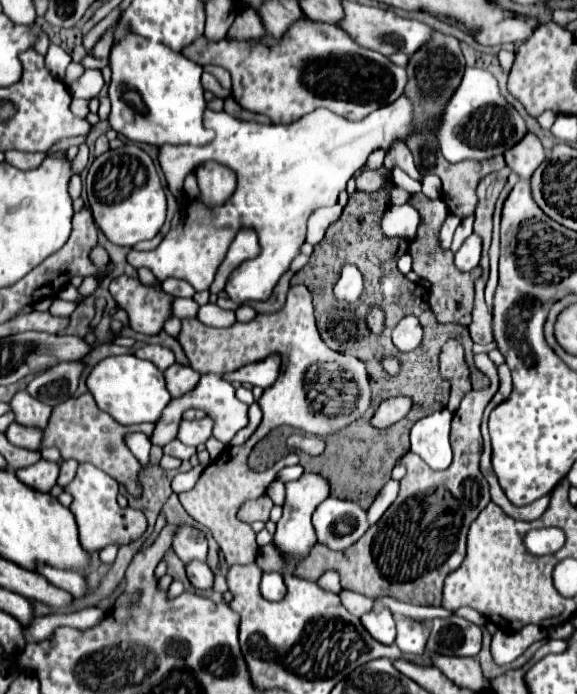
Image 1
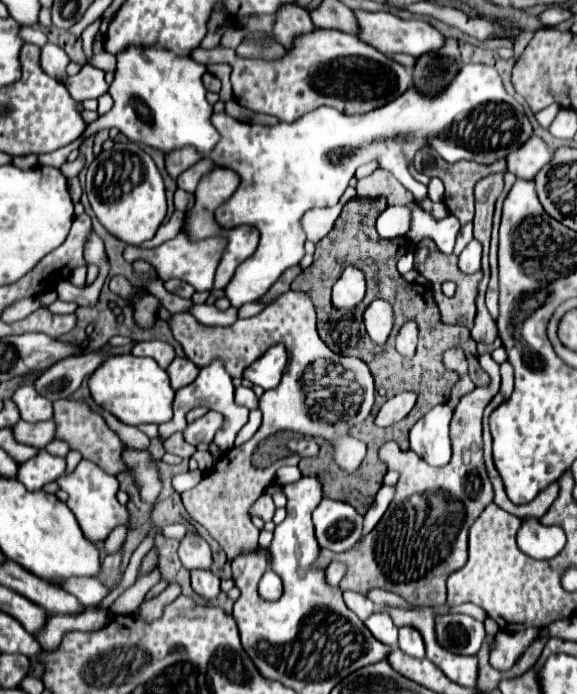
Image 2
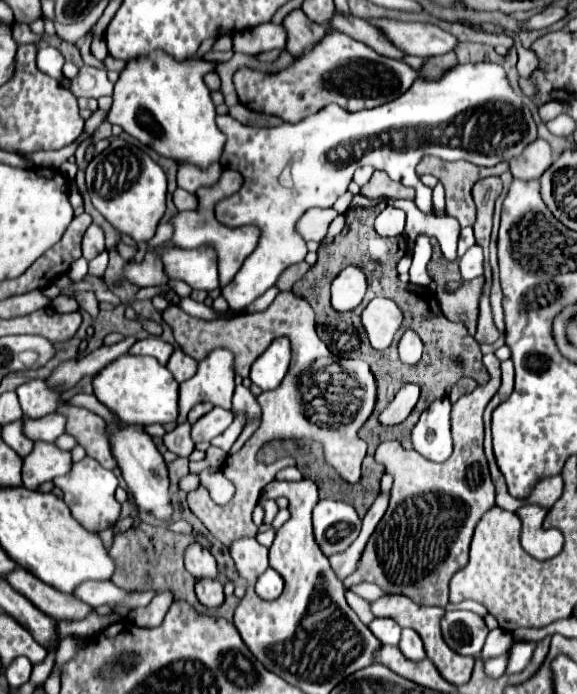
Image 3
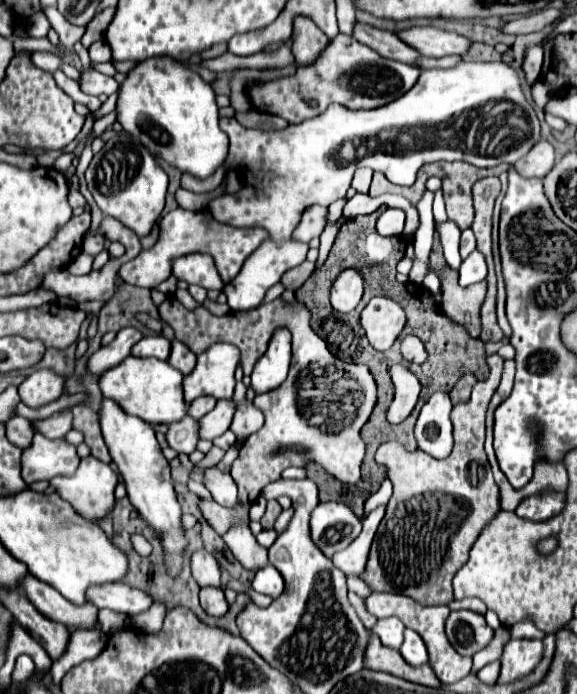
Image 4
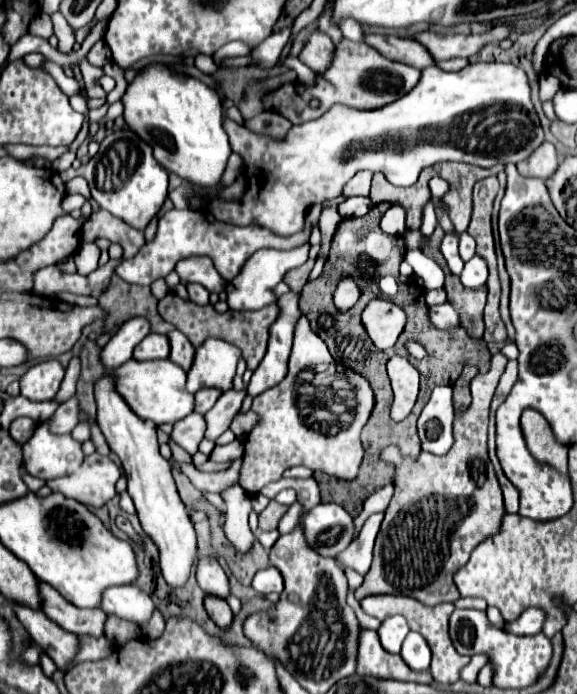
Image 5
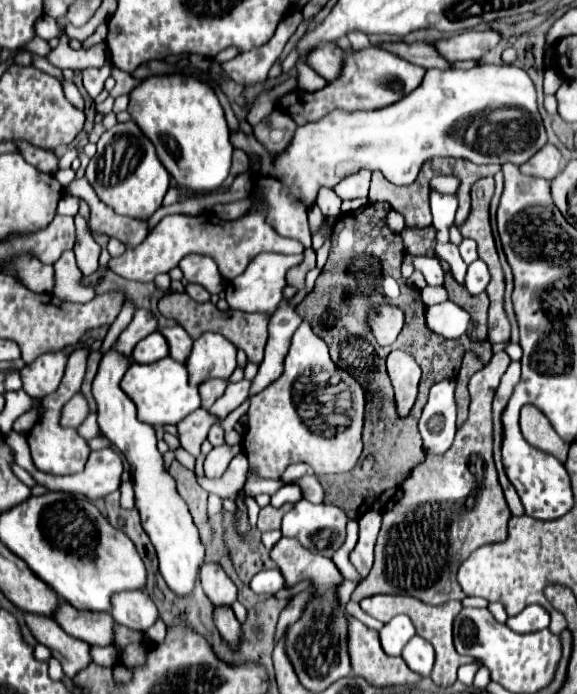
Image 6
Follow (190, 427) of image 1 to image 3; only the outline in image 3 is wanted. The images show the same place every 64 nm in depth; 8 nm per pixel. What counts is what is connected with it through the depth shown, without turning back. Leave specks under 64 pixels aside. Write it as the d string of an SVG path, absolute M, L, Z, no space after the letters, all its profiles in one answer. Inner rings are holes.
M212 408L204 414L196 424L192 424L192 440L194 442L210 442L218 434L222 434L232 424L232 414L224 408Z

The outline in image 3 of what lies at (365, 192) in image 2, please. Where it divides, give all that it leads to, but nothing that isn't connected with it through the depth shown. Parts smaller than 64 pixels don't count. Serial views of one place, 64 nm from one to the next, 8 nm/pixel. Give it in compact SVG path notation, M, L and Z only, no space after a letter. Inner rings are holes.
M376 170L372 174L372 178L368 180L368 184L364 184L360 188L360 194L370 200L380 198L380 196L388 196L392 200L414 200L412 188L396 184L394 180L390 180L390 176L386 172L380 172L380 170Z

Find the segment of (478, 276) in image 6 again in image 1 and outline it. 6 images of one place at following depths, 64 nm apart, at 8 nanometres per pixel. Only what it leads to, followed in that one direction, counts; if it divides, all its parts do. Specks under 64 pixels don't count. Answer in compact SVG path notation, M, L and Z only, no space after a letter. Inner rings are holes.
M476 234L468 236L468 240L464 240L464 244L460 246L460 250L454 254L454 264L462 272L470 272L480 262L480 250L482 250L480 236L476 236Z

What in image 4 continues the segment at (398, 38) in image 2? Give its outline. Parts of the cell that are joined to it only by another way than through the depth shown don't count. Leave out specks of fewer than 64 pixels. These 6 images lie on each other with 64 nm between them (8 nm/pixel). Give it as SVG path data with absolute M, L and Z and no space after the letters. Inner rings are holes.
M410 26L398 30L396 36L400 36L400 40L404 40L408 46L416 48L420 56L432 56L432 58L442 58L448 54L464 54L472 44L468 38L460 34L446 32L434 26Z

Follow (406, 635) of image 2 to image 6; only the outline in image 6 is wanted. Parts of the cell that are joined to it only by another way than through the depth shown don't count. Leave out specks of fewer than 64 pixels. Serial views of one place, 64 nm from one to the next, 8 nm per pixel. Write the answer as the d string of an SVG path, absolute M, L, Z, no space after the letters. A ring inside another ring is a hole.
M414 636L406 646L404 646L404 652L402 652L402 658L404 662L408 664L410 670L418 672L420 676L430 676L432 668L434 668L434 648L430 642L426 642L424 638L420 636Z

